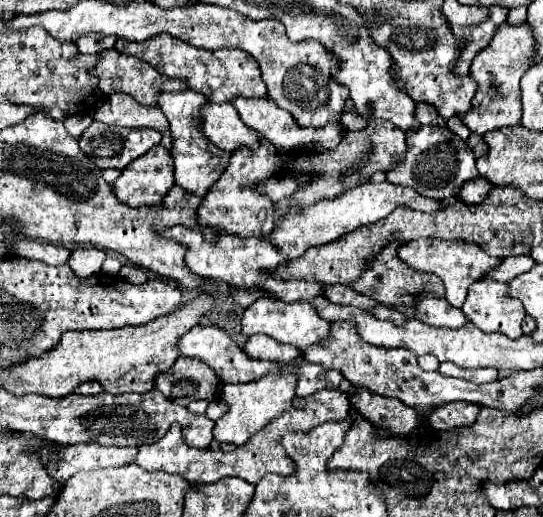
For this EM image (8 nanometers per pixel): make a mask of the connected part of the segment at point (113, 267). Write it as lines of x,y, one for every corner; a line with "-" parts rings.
108,255
106,261
104,261
104,265
102,265
102,273
106,273
106,275
118,275
120,267
122,267
122,261
116,259
114,255

